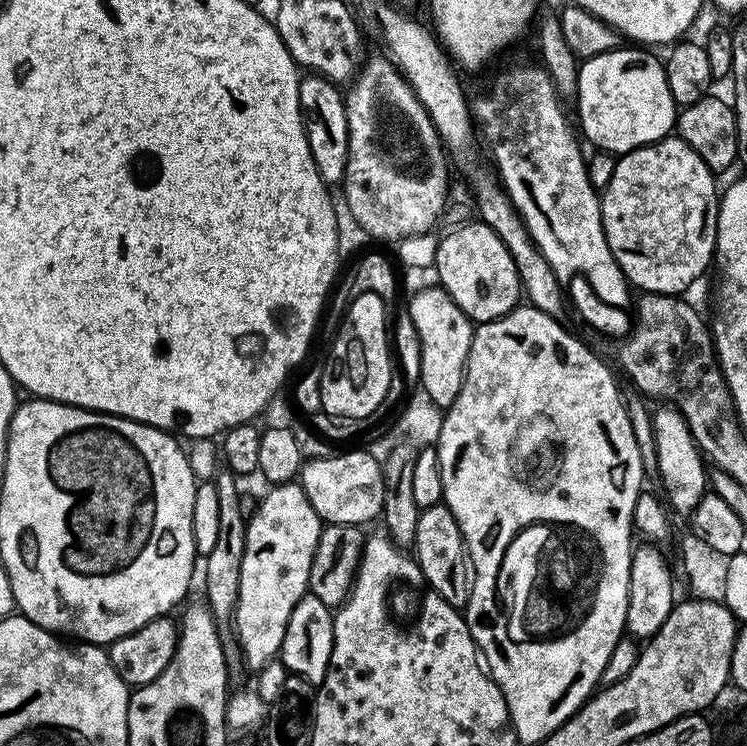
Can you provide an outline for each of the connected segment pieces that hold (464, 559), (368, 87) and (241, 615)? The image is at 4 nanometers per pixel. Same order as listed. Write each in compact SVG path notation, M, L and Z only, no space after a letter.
M442 502L421 511L418 518L418 534L414 545L414 559L420 565L420 576L431 591L437 592L457 610L463 609L472 593L472 563L468 560L468 548L462 538L462 530Z
M380 56L361 67L347 89L349 92L346 92L344 105L348 119L348 161L342 189L349 214L366 235L376 240L396 242L437 227L438 217L446 207L444 195L448 192L448 164L444 161L446 149L440 142L438 130L416 97L416 91L408 85L408 79L391 60Z
M299 482L277 484L260 500L256 513L247 517L246 554L242 554L242 582L238 582L238 602L234 639L240 645L243 663L253 670L267 666L280 655L286 622L294 606L308 592L310 562L318 546L322 521L310 506L306 490Z

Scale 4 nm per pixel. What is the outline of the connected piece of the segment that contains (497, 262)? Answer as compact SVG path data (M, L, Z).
M469 222L445 231L439 237L434 273L439 287L445 288L448 297L473 322L497 320L517 307L522 296L520 275L514 266L514 258L510 258L510 250L482 222Z

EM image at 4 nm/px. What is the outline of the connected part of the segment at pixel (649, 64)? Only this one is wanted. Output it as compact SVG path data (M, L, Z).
M621 46L613 52L598 54L579 65L580 73L576 79L576 112L580 115L578 128L583 139L593 145L593 149L613 154L633 152L644 144L653 144L664 139L675 129L678 106L670 94L670 82L666 82L664 60L656 57L652 50L640 46Z

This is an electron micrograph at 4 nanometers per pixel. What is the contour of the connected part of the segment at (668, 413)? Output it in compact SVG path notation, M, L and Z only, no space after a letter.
M675 406L663 407L652 416L652 448L656 451L656 472L660 475L661 486L664 487L663 499L670 508L672 503L671 511L688 518L709 491L710 472L709 469L704 469L705 457L696 445L694 434L690 434L686 418L682 418Z

